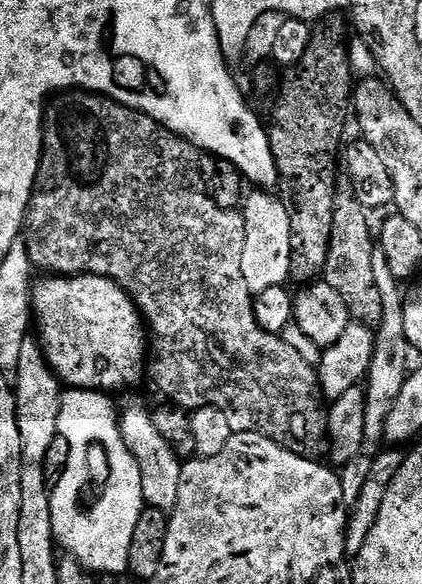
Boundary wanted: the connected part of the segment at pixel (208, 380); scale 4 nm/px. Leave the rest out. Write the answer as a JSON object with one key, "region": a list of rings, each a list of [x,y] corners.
{"region":[[[64,92],[55,99],[55,102],[56,107],[53,110],[51,107],[44,116],[44,151],[40,153],[38,176],[32,189],[22,231],[22,241],[28,250],[33,267],[52,276],[93,274],[96,277],[109,278],[110,281],[119,284],[146,319],[147,329],[149,326],[153,336],[160,341],[152,346],[156,359],[150,362],[150,378],[152,374],[157,388],[168,397],[165,399],[171,405],[189,412],[203,406],[213,406],[218,408],[218,412],[225,414],[233,434],[261,434],[274,440],[274,444],[286,448],[291,454],[315,455],[316,446],[323,447],[326,442],[326,414],[323,409],[319,410],[316,407],[318,374],[313,366],[302,360],[302,356],[298,356],[298,352],[294,352],[294,348],[290,348],[290,344],[284,342],[281,335],[268,334],[264,331],[254,316],[252,311],[254,298],[244,287],[242,276],[242,244],[246,244],[243,213],[239,209],[218,208],[205,196],[203,190],[194,185],[190,166],[188,170],[189,143],[180,135],[165,130],[150,116],[126,108],[109,98],[103,98],[100,94],[87,92]]]}

